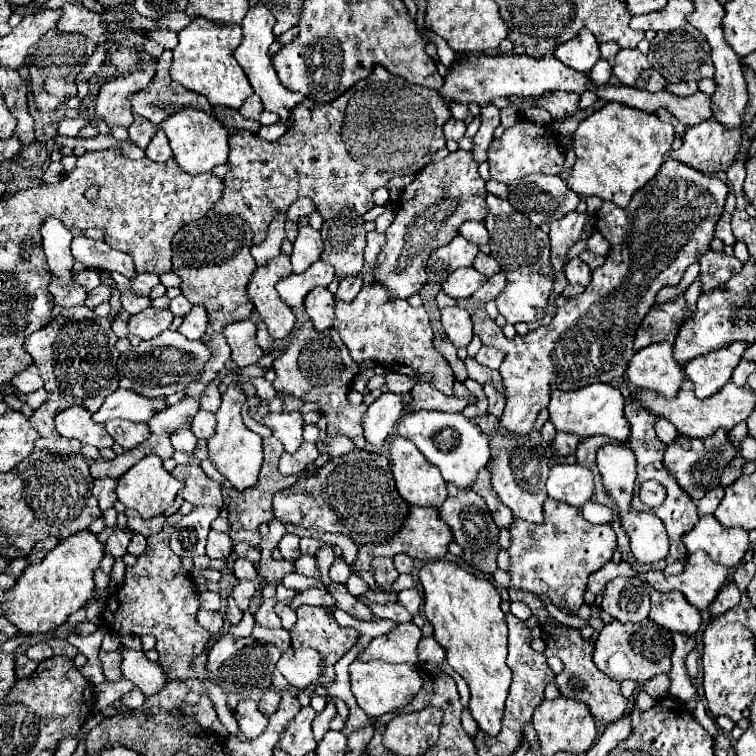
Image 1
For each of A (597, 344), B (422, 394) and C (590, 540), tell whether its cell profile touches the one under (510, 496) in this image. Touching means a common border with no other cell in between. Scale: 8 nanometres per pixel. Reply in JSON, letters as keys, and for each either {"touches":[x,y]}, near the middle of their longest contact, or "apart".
{"A":{"touches":[512,431]},"B":"apart","C":{"touches":[535,522]}}

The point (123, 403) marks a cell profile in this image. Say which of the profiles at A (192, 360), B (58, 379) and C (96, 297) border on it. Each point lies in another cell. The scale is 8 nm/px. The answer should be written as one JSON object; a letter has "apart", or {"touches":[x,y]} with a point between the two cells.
{"A":{"touches":[140,394]},"B":{"touches":[106,397]},"C":"apart"}

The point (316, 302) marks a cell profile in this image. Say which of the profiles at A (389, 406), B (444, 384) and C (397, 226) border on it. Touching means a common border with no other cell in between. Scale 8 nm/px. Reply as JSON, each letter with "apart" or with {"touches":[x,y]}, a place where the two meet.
{"A":"apart","B":{"touches":[333,312]},"C":"apart"}

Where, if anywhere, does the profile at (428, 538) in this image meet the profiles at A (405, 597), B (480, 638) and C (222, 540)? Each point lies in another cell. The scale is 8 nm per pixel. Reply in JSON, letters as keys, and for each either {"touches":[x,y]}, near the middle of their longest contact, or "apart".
{"A":"apart","B":{"touches":[431,561]},"C":"apart"}

